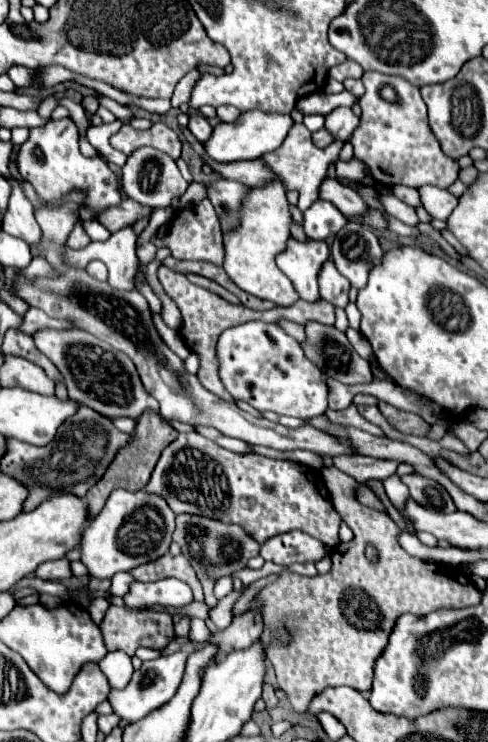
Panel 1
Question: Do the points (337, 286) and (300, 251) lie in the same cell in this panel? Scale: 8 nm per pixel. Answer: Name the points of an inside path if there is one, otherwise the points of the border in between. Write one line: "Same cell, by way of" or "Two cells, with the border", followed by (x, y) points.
Two cells, with the border (320, 300), (318, 275), (319, 272), (322, 270), (322, 265), (330, 257)

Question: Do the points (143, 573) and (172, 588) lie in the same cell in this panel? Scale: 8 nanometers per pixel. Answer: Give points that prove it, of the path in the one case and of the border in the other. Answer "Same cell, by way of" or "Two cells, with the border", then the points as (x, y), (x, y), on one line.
Two cells, with the border (134, 581), (151, 583), (162, 580), (163, 578), (178, 578), (180, 581), (186, 582), (191, 587), (194, 599)

